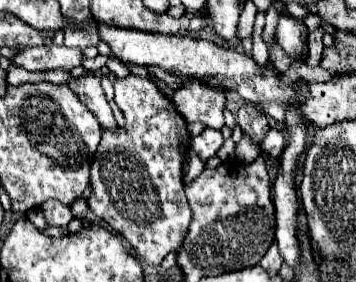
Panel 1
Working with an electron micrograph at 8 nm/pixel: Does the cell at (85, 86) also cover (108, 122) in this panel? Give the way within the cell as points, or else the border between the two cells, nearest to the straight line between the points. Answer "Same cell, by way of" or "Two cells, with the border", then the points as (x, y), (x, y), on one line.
Same cell, by way of (98, 103)

